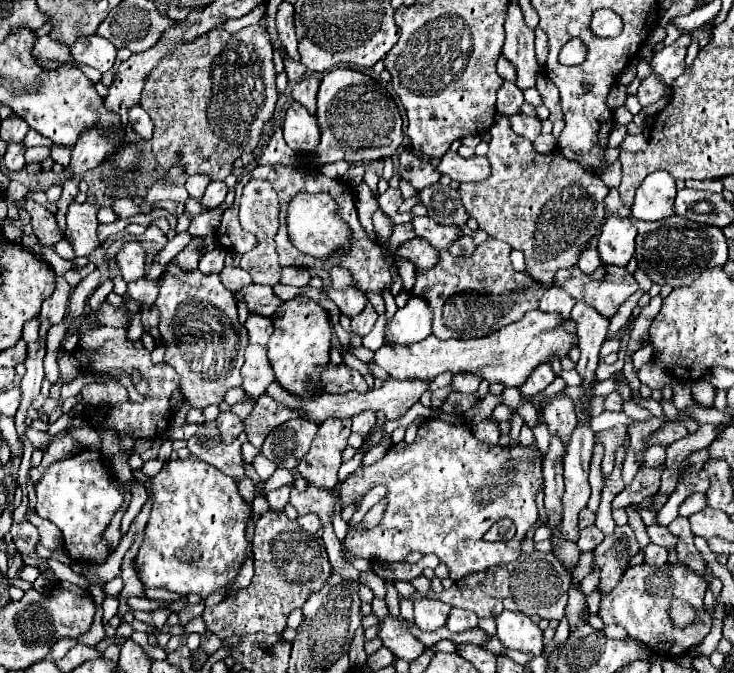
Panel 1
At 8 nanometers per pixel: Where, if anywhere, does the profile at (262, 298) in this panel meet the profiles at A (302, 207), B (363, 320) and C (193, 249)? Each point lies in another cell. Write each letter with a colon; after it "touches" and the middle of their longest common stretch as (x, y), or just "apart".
A: apart
B: apart
C: apart

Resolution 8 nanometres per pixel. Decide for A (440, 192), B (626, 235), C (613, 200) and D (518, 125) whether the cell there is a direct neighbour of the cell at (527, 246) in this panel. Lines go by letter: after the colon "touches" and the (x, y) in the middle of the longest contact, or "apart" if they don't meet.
A: touches (463, 204)
B: touches (601, 226)
C: touches (604, 202)
D: touches (518, 133)

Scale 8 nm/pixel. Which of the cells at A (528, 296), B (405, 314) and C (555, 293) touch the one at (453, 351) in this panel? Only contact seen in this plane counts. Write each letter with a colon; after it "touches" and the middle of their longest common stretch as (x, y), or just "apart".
A: touches (487, 334)
B: touches (411, 344)
C: touches (553, 312)

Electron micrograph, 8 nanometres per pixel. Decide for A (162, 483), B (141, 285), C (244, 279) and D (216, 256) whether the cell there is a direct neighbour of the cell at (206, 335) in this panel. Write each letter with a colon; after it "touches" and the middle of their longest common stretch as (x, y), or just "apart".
A: apart
B: touches (158, 291)
C: touches (225, 286)
D: touches (207, 274)

